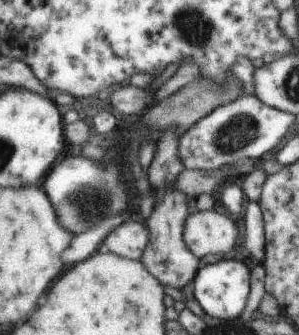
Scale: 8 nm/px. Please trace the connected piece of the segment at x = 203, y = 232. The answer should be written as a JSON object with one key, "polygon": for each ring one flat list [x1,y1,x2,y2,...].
{"polygon":[[213,210,193,213,185,223,185,243,200,259,233,251,237,235,237,225,227,215]]}

